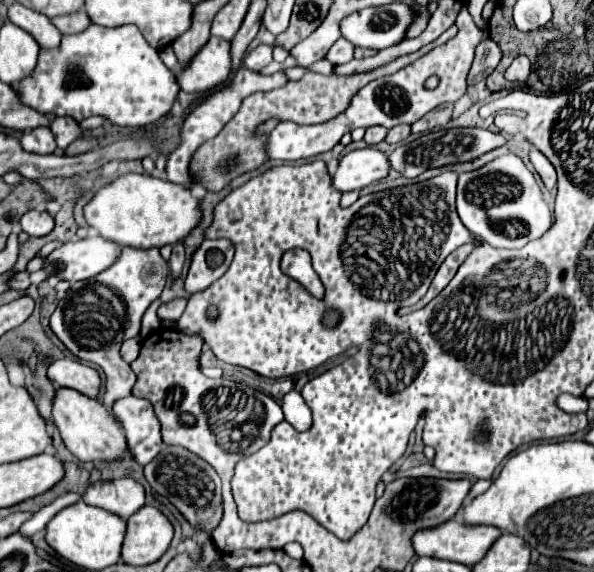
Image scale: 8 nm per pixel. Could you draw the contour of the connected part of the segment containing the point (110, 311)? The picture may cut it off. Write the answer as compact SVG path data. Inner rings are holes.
M122 247L114 265L106 271L94 275L92 279L76 281L70 285L64 303L58 301L56 311L50 317L50 329L66 345L66 349L82 361L100 365L106 373L106 395L104 407L112 411L112 405L128 397L136 383L136 375L130 365L120 357L122 341L136 337L140 331L140 321L144 311L154 299L160 297L168 277L168 263L162 259L160 251L154 249L132 249ZM124 303L126 303L126 323L124 323Z

